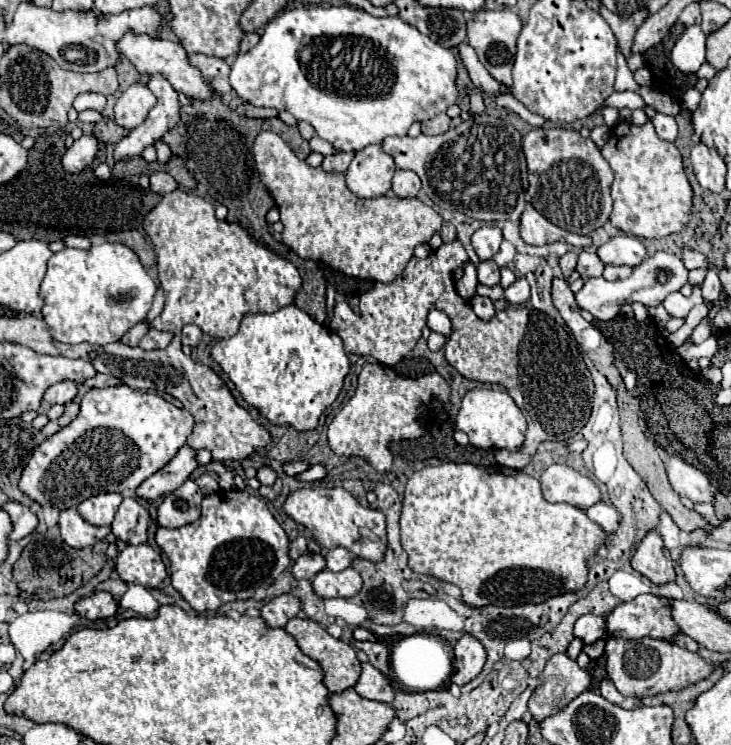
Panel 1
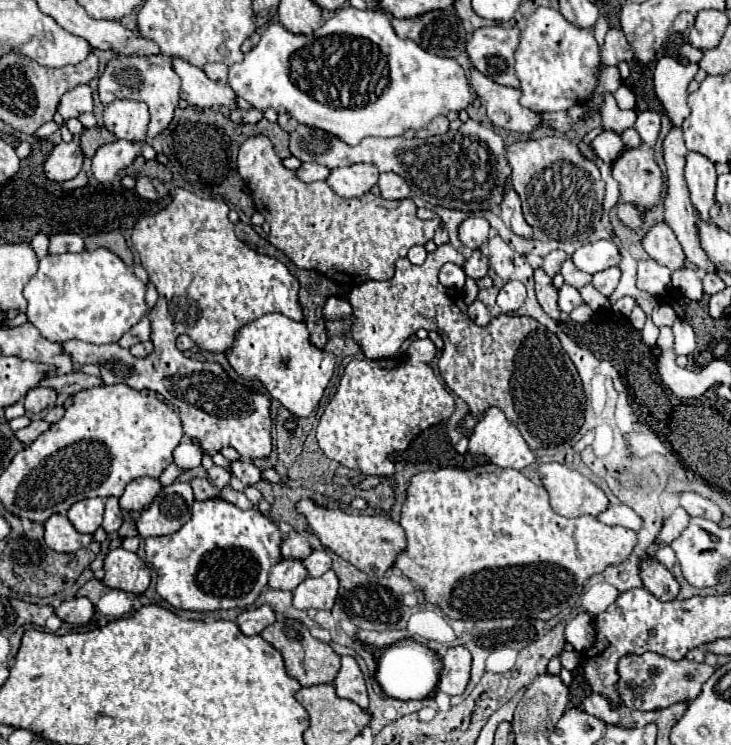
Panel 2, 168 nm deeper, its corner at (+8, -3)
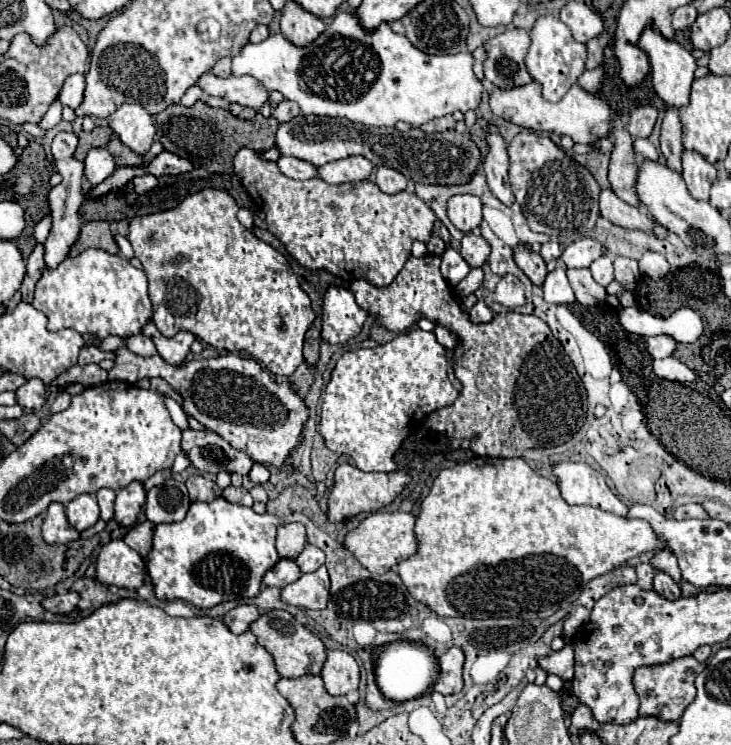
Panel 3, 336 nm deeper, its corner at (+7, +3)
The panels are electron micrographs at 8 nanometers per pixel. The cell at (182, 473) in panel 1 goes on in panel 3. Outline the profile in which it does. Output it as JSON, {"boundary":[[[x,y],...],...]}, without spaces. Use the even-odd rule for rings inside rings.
{"boundary":[[[133,481],[129,483],[125,489],[121,489],[117,493],[115,499],[115,521],[123,527],[131,527],[137,521],[137,515],[141,511],[141,507],[145,505],[147,493],[141,481]]]}

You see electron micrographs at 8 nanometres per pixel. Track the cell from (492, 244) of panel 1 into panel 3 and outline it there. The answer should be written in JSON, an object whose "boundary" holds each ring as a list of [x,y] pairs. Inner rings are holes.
{"boundary":[[[455,195],[449,199],[447,207],[451,223],[463,233],[471,233],[483,221],[483,205],[475,195]]]}

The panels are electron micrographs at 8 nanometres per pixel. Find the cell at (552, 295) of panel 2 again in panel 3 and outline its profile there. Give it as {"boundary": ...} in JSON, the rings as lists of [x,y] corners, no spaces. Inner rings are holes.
{"boundary":[[[519,245],[515,249],[515,263],[523,269],[523,273],[533,281],[533,285],[541,287],[545,277],[547,277],[547,267],[545,261],[541,259],[539,253],[529,253],[525,245]]]}

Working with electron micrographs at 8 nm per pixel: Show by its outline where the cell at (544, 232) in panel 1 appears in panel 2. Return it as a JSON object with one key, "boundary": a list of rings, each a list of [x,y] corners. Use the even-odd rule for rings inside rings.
{"boundary":[[[512,187],[504,189],[504,201],[500,203],[500,219],[516,233],[522,237],[532,237],[532,227],[526,223],[522,209],[520,209],[520,199],[518,193]]]}

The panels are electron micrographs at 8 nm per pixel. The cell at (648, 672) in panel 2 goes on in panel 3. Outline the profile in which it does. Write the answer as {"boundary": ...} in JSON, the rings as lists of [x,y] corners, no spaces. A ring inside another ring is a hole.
{"boundary":[[[693,655],[673,659],[663,665],[649,665],[649,667],[639,667],[633,673],[633,685],[635,693],[641,699],[639,715],[657,715],[659,719],[665,721],[675,721],[683,715],[685,707],[693,701],[695,695],[695,677],[705,669],[703,663],[699,663]]]}

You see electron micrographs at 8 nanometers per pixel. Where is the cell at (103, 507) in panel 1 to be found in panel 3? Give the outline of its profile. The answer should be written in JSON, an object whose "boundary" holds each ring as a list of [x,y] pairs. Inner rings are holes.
{"boundary":[[[79,495],[67,503],[67,519],[77,531],[85,531],[99,519],[99,505],[95,495]]]}

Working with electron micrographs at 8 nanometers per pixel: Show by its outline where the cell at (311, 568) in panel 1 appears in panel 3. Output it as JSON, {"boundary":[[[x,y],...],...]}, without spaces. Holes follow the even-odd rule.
{"boundary":[[[279,559],[279,563],[265,573],[263,583],[269,587],[283,589],[285,585],[295,583],[299,577],[301,577],[301,569],[293,559]]]}

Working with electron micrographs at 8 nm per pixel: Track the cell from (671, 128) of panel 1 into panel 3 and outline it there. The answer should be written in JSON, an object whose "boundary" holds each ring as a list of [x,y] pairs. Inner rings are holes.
{"boundary":[[[651,105],[637,107],[631,113],[627,129],[629,129],[631,137],[649,137],[653,127],[655,127],[655,121],[657,121],[657,109],[655,107],[651,107]]]}

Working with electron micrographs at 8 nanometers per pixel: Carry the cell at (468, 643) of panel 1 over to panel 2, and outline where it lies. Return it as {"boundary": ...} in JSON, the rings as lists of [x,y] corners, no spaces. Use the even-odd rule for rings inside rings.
{"boundary":[[[450,647],[442,657],[442,673],[438,689],[446,695],[462,695],[470,679],[472,657],[464,647]]]}

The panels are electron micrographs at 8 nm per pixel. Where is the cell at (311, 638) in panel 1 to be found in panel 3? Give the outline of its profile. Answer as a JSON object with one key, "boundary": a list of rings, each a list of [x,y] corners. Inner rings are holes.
{"boundary":[[[267,611],[257,621],[251,623],[249,631],[257,637],[259,645],[263,645],[273,655],[275,667],[281,677],[297,679],[303,675],[321,675],[321,669],[327,661],[327,649],[325,649],[323,641],[317,635],[313,635],[305,625],[297,623],[291,613]]]}

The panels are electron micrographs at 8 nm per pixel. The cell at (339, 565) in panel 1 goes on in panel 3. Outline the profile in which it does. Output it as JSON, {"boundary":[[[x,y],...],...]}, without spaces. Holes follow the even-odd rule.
{"boundary":[[[307,545],[295,561],[303,573],[313,573],[325,563],[325,553],[315,545]]]}

